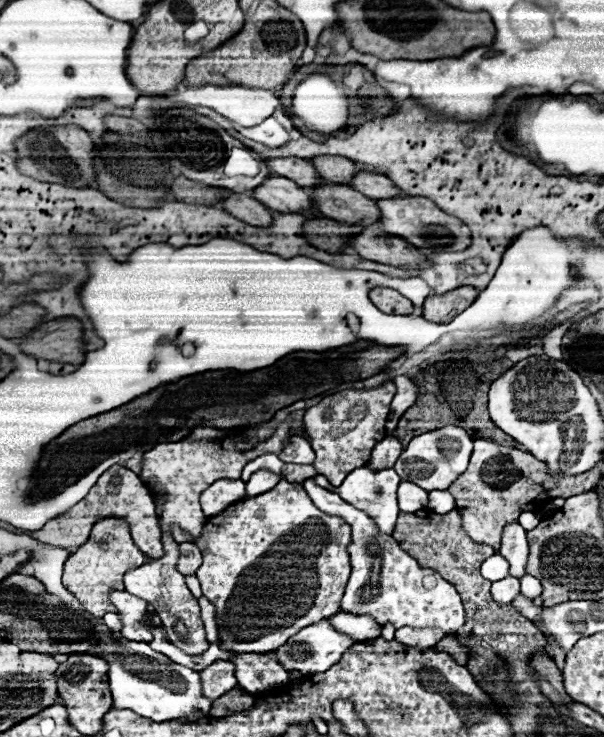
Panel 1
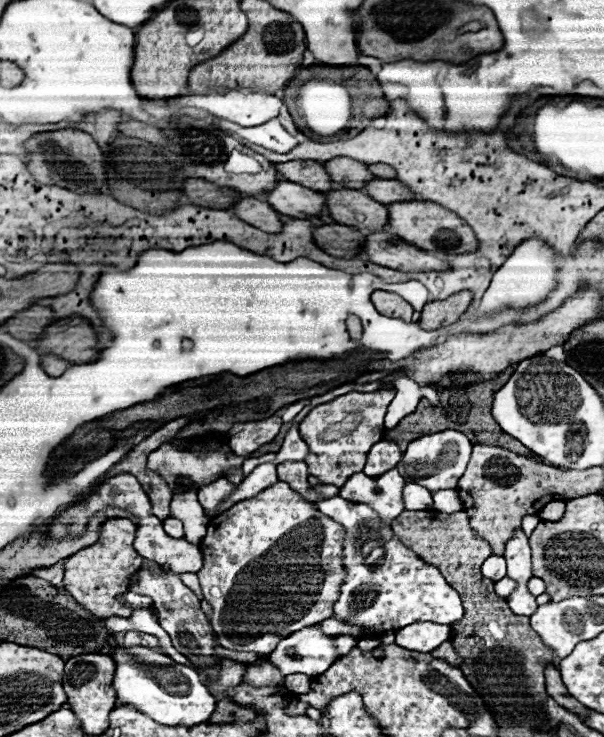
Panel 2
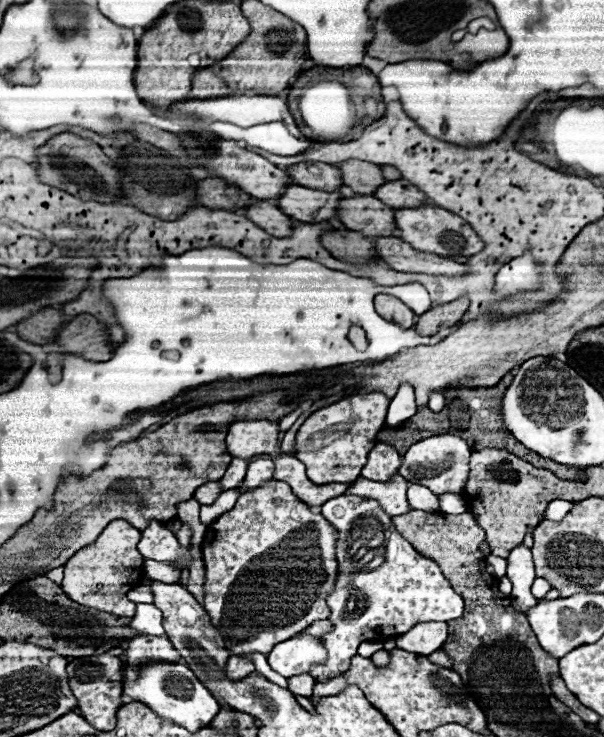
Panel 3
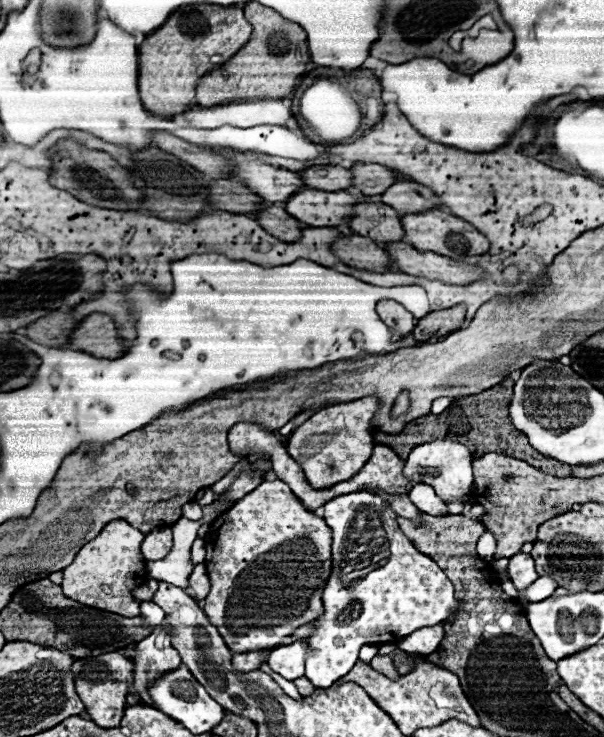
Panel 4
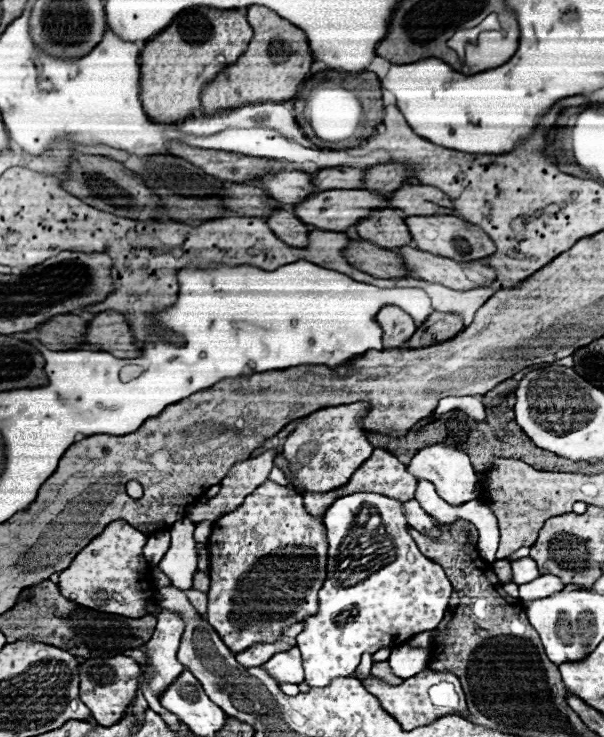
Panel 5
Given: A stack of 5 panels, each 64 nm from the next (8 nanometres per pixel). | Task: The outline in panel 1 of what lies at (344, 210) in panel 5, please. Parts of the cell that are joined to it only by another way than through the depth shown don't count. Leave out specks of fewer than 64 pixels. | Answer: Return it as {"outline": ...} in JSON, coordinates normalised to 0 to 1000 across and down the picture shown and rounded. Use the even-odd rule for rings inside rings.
{"outline":[[[444,239],[417,258],[417,269],[427,269],[440,282],[460,288],[497,288],[517,282],[517,261],[503,261],[503,255],[470,239]]]}

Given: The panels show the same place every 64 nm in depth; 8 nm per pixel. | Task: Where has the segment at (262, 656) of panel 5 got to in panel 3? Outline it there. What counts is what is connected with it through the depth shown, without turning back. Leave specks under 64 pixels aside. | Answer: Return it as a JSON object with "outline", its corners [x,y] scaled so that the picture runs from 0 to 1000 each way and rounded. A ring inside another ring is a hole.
{"outline":[[[384,890],[377,893],[374,898],[374,917],[387,925],[401,923],[404,917],[417,915],[421,912],[421,901],[411,896],[411,893],[401,893],[401,890]]]}

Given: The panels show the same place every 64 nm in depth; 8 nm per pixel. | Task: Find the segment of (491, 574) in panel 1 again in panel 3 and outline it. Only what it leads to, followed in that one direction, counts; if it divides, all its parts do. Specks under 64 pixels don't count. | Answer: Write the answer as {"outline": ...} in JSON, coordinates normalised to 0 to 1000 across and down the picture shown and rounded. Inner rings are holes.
{"outline":[[[808,754],[808,765],[805,765],[805,776],[811,782],[821,782],[821,784],[831,784],[838,779],[838,758],[821,757],[821,754]]]}

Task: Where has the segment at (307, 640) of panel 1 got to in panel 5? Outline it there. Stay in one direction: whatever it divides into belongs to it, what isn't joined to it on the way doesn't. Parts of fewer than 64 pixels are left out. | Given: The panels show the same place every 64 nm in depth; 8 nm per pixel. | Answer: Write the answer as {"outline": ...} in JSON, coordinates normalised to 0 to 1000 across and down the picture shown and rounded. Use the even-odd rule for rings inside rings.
{"outline":[[[483,877],[474,885],[454,887],[437,904],[434,904],[450,920],[460,925],[477,925],[477,928],[497,928],[503,923],[503,909],[500,909],[500,890],[493,877]]]}

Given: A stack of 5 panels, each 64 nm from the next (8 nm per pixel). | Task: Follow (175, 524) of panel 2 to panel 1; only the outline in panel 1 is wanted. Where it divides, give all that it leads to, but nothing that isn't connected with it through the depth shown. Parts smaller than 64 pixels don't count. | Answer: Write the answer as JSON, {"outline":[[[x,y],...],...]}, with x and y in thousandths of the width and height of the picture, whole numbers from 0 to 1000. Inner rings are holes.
{"outline":[[[470,649],[444,668],[427,670],[421,676],[407,676],[407,678],[394,678],[387,684],[381,684],[368,697],[361,700],[348,700],[344,708],[334,714],[334,722],[328,730],[315,727],[311,722],[288,716],[288,733],[291,735],[315,735],[325,738],[334,749],[334,768],[325,776],[325,784],[334,792],[334,806],[358,822],[358,844],[361,844],[361,855],[364,855],[364,868],[371,879],[387,879],[391,885],[407,885],[407,882],[421,882],[421,885],[454,885],[460,882],[460,877],[467,877],[467,871],[474,871],[474,866],[493,860],[493,855],[530,844],[533,839],[546,839],[563,828],[563,817],[566,817],[566,801],[573,798],[576,782],[579,782],[579,754],[576,754],[576,741],[579,741],[579,714],[573,708],[566,708],[566,703],[560,700],[546,700],[533,692],[526,692],[520,687],[520,681],[513,678],[513,673],[507,670],[507,665],[500,659],[487,659],[483,654],[474,654]]]}

